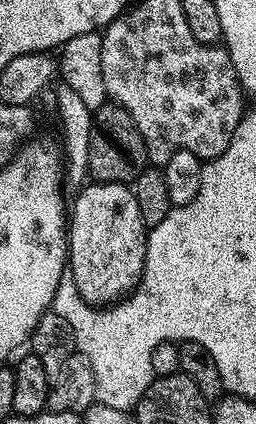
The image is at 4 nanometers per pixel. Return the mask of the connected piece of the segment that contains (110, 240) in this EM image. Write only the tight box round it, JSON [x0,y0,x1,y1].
[67,182,147,280]

